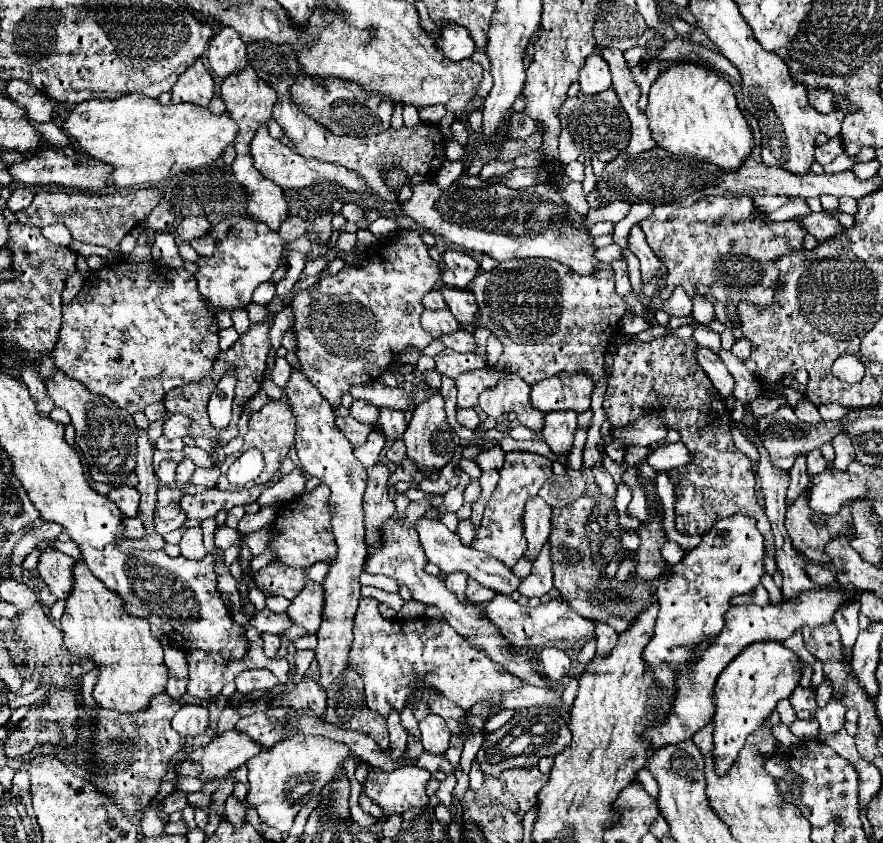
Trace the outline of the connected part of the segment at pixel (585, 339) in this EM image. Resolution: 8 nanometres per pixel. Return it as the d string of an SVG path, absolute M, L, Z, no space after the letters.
M519 258L519 260L505 260L491 272L479 272L477 278L471 282L471 292L477 298L479 312L471 324L461 324L459 328L465 332L475 334L475 328L485 326L497 340L503 344L503 356L497 366L485 367L464 372L455 379L457 384L457 406L459 408L473 408L477 404L479 394L485 388L493 388L497 384L494 375L513 373L521 376L527 384L537 384L543 378L557 376L561 372L583 372L595 384L605 378L603 372L603 356L611 344L611 340L619 334L619 320L625 312L633 312L637 316L647 318L645 306L635 298L621 298L615 292L615 280L611 266L603 264L597 274L581 276L567 266L547 260L547 258Z

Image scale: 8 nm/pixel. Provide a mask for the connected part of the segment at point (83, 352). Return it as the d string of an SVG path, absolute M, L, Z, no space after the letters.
M107 264L91 272L81 292L63 304L63 322L57 344L49 352L53 364L67 376L87 384L97 394L107 396L129 414L145 410L149 404L161 402L163 396L187 382L203 380L219 354L215 314L205 306L197 290L197 280L187 270L169 270L149 264Z

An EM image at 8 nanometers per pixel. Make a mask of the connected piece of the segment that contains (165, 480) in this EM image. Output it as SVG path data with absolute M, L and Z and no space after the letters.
M165 460L161 462L159 470L155 472L157 478L159 478L159 482L161 484L173 484L175 482L175 468L177 468L177 463L174 461Z

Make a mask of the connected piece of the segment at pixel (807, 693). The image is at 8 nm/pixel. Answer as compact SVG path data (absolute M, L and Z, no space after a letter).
M797 686L795 692L791 694L789 702L791 702L791 706L795 708L795 712L799 712L799 710L815 712L815 710L817 710L817 704L815 704L815 690L813 690L813 688Z

